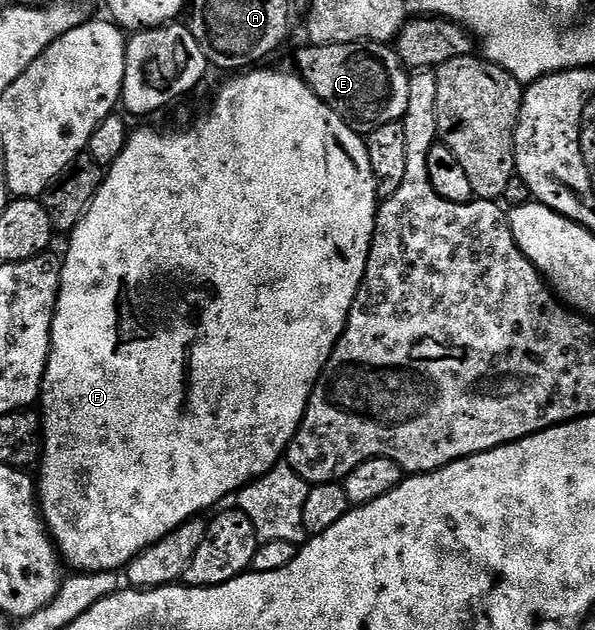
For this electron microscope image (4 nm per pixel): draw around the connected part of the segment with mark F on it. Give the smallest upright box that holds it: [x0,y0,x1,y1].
[36,67,380,573]

